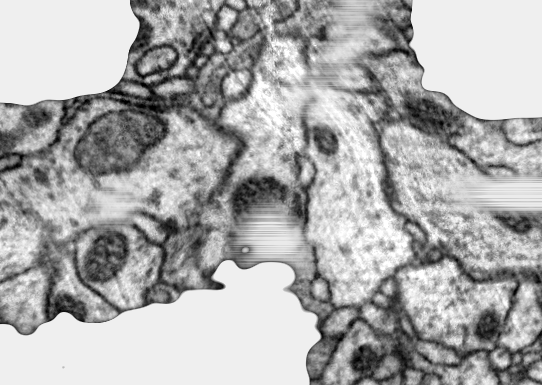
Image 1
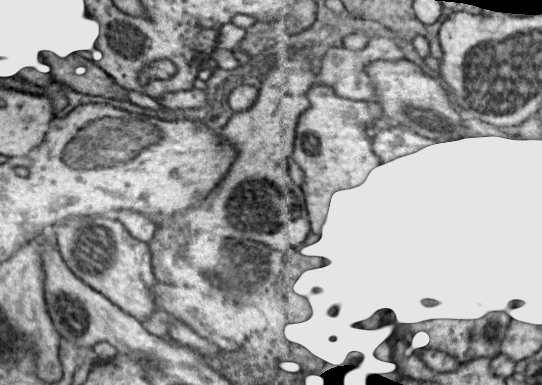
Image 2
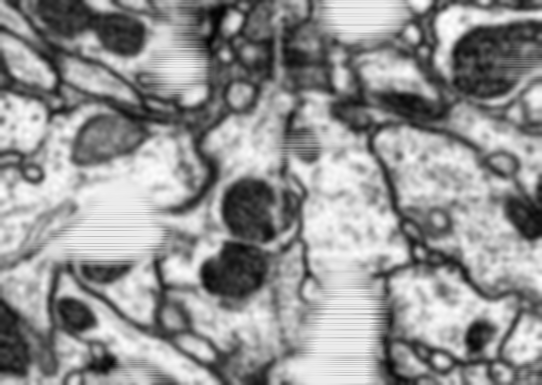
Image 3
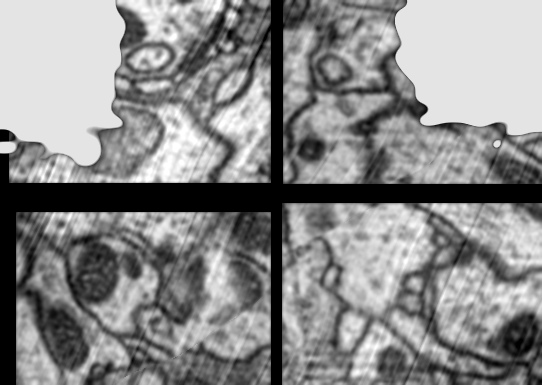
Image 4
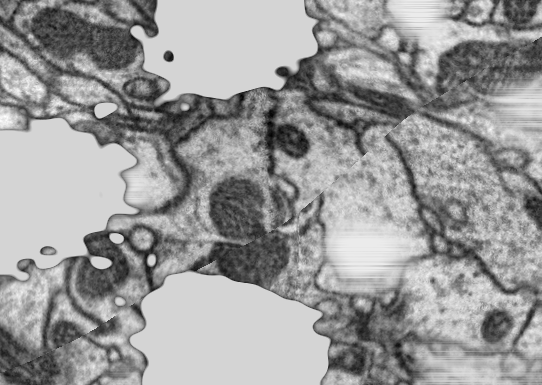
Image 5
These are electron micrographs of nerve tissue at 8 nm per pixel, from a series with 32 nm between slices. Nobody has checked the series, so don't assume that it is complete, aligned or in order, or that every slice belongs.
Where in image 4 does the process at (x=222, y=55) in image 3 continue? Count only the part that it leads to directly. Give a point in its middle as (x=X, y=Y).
(x=225, y=41)

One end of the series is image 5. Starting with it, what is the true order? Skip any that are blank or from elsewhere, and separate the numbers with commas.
5, 3, 2, 1, 4

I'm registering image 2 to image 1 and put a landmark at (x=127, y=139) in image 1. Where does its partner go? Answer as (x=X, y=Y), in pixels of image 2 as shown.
(x=125, y=143)

